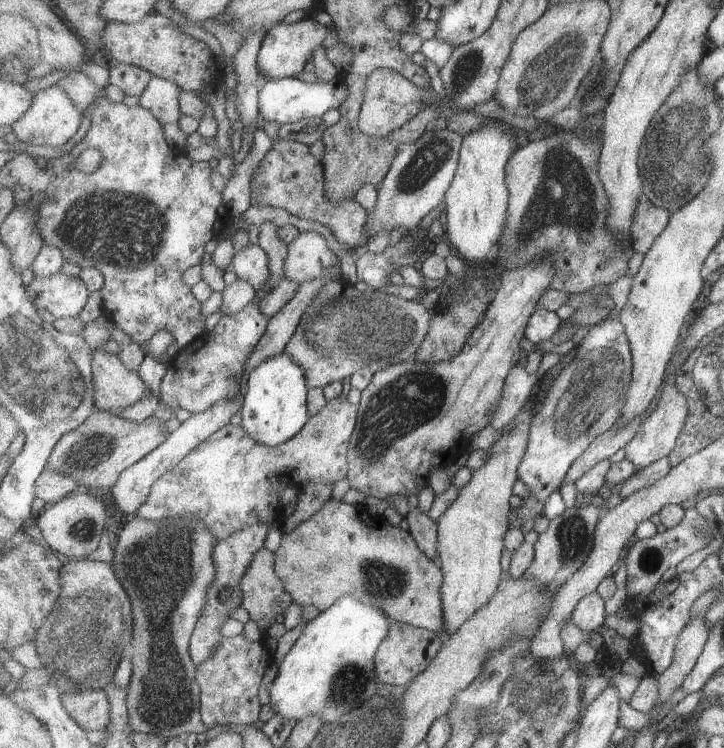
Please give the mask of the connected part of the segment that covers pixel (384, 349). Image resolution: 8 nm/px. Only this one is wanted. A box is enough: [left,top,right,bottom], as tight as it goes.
[287,279,432,388]

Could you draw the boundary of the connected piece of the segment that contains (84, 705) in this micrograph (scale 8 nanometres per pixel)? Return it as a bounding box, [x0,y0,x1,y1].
[62,689,111,730]

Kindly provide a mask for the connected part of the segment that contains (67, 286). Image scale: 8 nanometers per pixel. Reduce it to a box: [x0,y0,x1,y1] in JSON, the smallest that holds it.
[28,272,90,318]

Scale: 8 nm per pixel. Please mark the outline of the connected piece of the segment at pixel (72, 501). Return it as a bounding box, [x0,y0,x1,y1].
[34,493,108,561]

